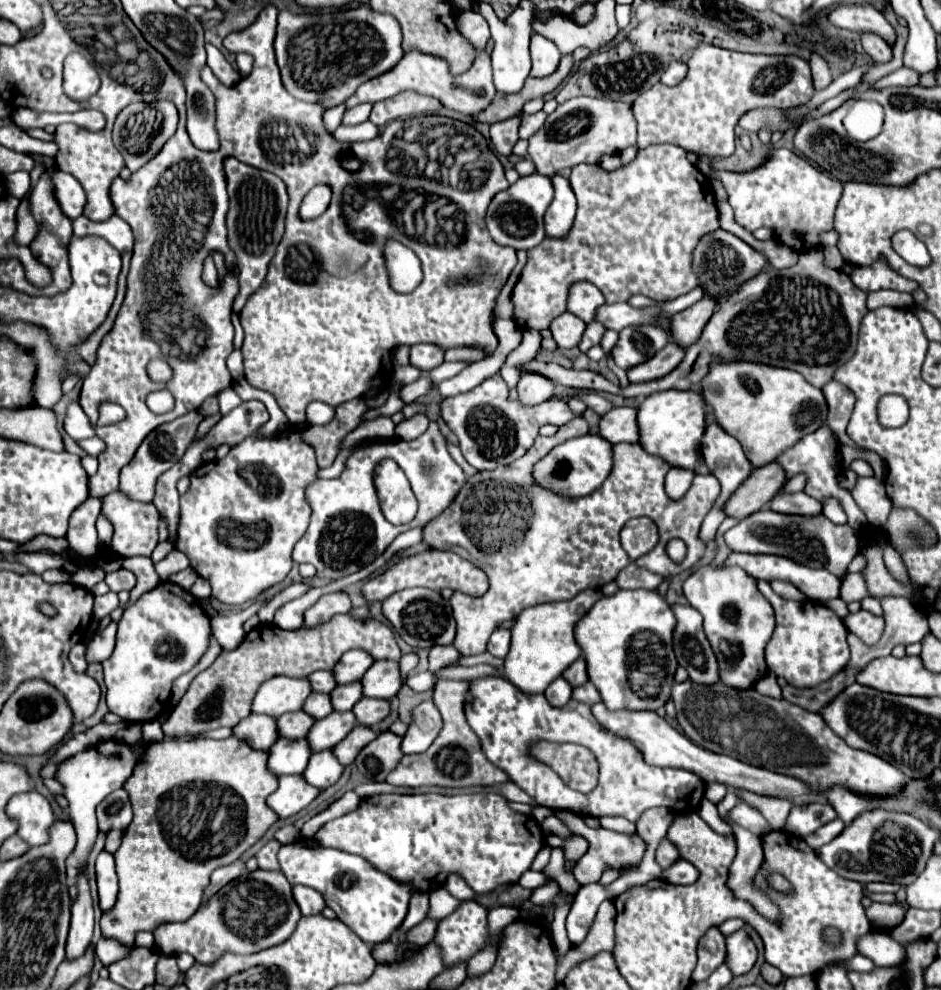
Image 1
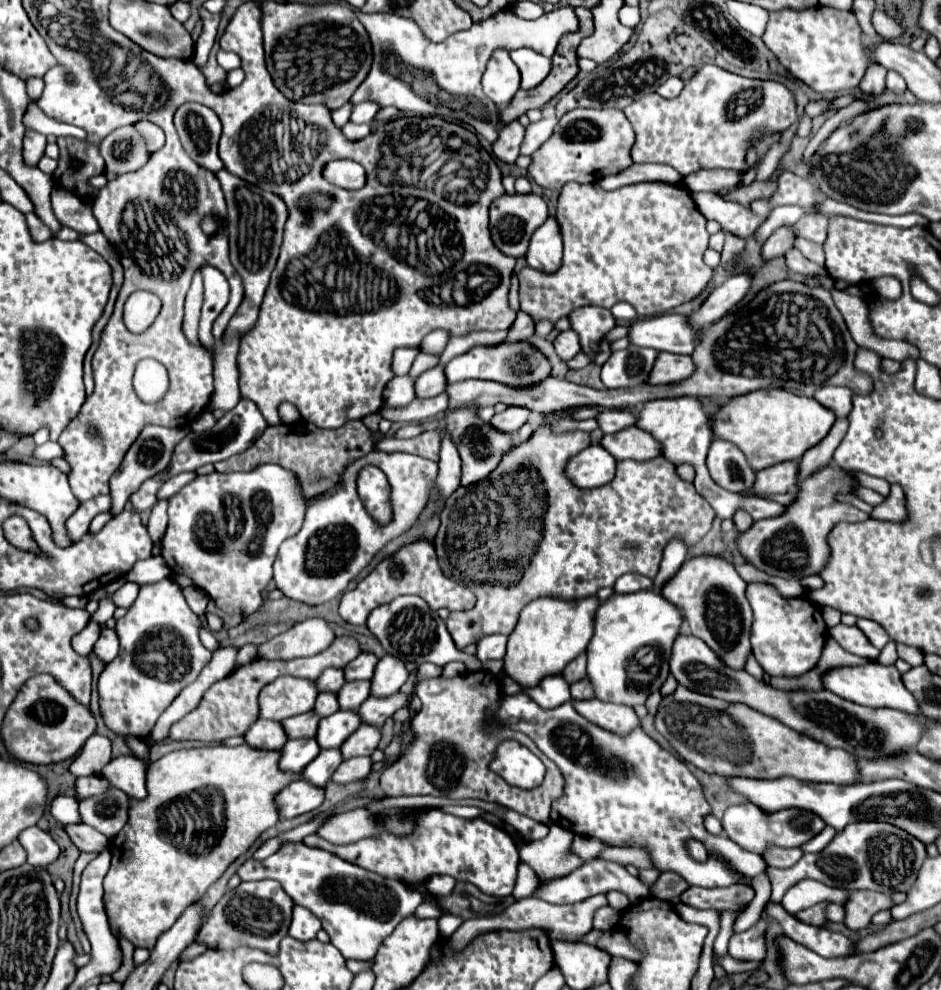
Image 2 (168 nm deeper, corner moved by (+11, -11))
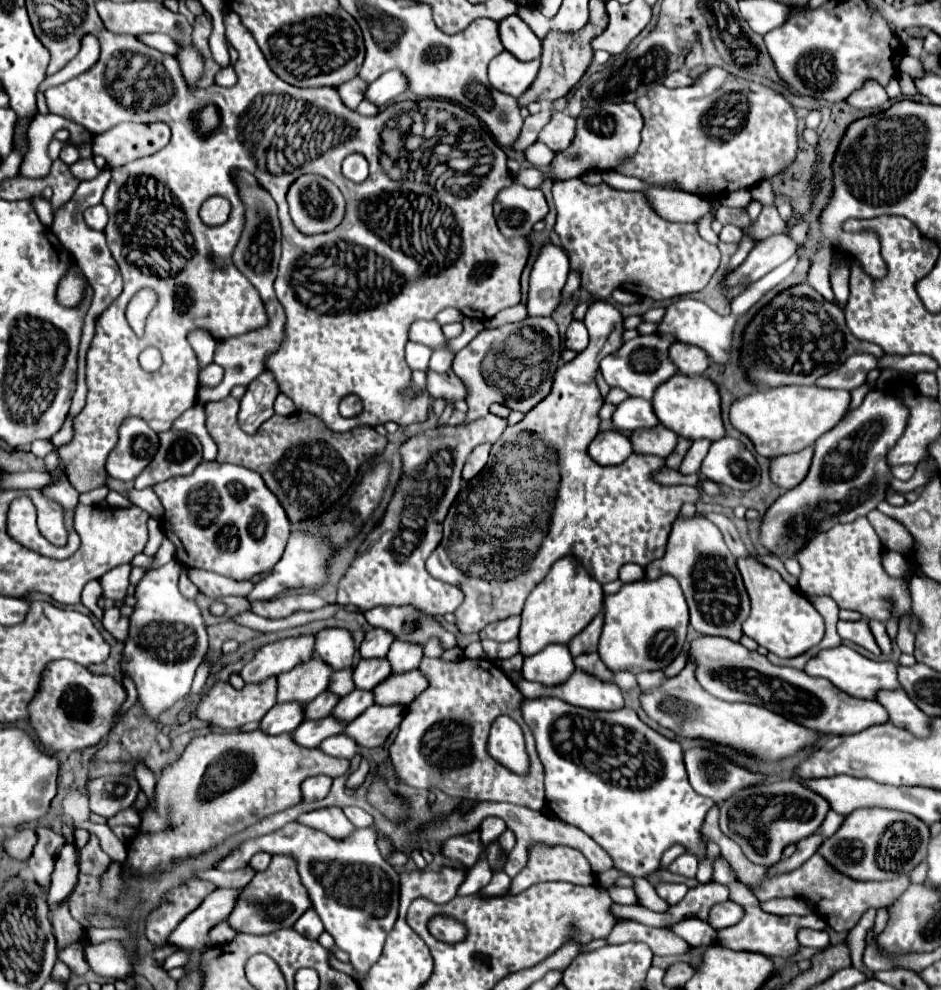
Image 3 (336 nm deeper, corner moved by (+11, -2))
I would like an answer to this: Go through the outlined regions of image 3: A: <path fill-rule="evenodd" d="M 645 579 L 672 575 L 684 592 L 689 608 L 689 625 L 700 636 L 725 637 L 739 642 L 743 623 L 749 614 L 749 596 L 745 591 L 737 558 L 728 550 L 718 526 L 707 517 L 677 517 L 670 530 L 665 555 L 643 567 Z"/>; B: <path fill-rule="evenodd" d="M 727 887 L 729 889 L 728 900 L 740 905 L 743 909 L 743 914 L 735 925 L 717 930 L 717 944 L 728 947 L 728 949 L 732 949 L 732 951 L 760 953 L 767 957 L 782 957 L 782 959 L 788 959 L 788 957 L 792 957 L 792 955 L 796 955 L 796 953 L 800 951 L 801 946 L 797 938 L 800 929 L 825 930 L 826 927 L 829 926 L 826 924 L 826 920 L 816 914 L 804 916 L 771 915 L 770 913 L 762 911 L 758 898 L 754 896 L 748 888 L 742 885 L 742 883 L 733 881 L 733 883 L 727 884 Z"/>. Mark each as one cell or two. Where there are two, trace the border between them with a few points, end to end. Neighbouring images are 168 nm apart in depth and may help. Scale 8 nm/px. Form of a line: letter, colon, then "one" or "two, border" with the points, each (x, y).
A: one
B: one

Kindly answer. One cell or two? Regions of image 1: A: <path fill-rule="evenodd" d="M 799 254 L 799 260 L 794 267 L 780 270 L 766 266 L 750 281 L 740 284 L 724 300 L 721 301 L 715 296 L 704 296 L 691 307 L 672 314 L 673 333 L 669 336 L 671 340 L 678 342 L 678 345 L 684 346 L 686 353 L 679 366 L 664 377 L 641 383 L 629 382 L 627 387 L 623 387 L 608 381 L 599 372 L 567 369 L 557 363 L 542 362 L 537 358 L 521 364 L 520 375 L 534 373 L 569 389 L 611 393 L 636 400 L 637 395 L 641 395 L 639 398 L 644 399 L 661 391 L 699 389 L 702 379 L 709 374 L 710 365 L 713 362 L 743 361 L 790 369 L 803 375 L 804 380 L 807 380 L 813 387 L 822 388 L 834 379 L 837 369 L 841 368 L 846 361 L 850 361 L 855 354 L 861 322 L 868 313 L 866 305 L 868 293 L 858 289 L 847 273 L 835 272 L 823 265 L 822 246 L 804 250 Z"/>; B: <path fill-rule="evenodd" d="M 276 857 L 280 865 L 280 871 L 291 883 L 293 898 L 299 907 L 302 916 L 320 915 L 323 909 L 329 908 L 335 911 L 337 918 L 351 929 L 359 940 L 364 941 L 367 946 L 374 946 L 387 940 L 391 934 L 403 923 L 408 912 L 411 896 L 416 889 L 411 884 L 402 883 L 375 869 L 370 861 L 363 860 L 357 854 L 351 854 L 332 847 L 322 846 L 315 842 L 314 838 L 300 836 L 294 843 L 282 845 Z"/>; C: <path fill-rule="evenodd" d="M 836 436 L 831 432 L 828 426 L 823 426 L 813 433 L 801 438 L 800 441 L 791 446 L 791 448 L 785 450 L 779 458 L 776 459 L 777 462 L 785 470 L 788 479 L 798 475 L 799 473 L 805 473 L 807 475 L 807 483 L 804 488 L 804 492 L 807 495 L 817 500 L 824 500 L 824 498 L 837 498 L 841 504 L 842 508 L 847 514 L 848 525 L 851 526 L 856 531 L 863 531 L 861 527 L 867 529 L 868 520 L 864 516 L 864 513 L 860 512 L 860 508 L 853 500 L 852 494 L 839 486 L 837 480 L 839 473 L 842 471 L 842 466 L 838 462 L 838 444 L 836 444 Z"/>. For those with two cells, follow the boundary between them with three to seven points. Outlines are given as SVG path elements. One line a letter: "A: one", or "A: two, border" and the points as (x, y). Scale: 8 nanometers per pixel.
A: two, border (721, 301), (704, 325), (699, 336), (686, 350)
B: two, border (292, 886), (294, 884), (302, 884), (314, 888), (324, 899), (327, 906)
C: one

